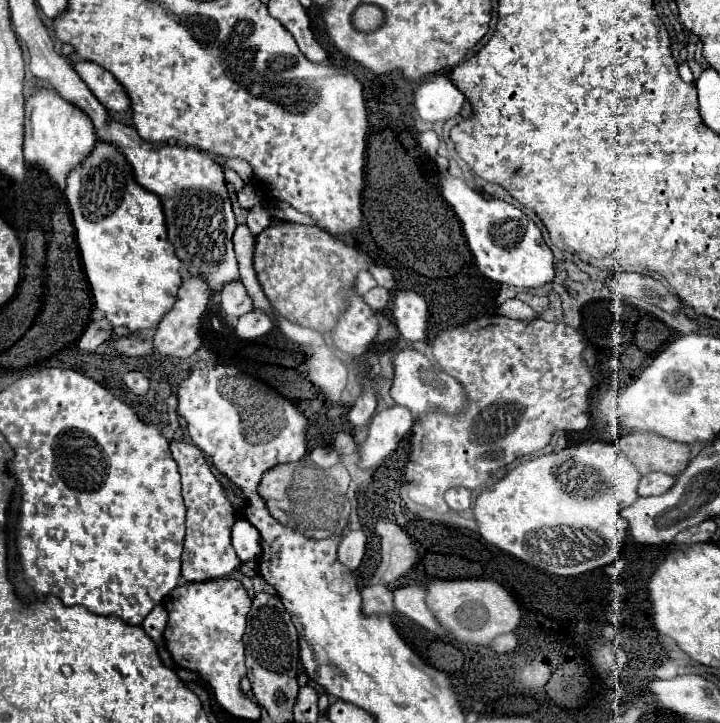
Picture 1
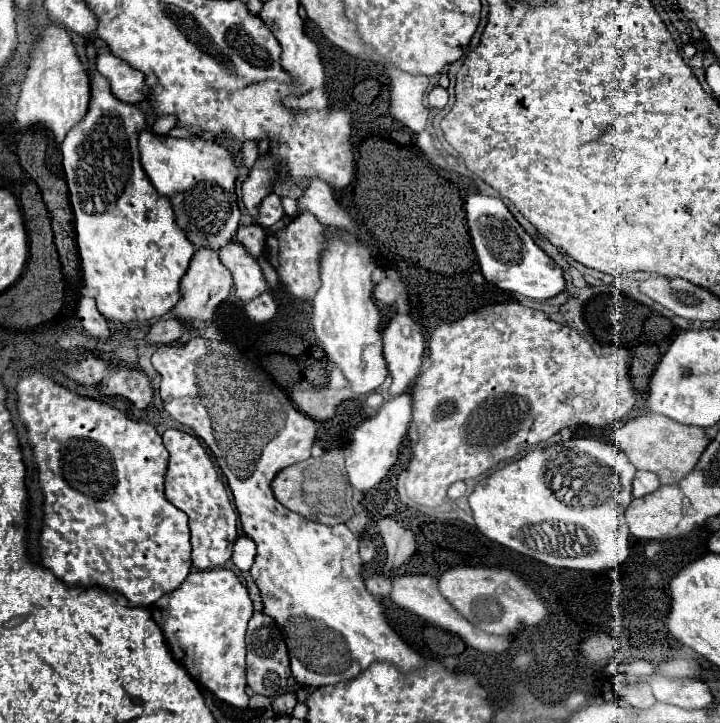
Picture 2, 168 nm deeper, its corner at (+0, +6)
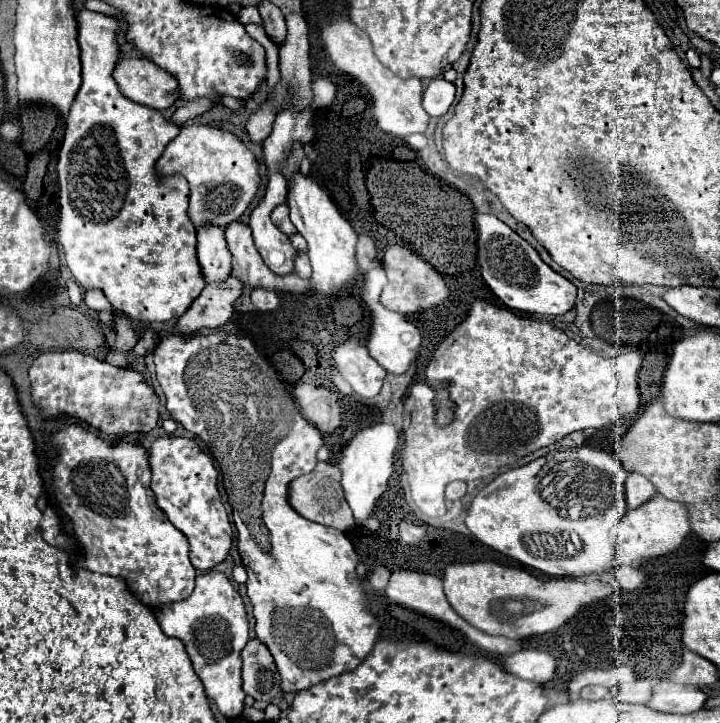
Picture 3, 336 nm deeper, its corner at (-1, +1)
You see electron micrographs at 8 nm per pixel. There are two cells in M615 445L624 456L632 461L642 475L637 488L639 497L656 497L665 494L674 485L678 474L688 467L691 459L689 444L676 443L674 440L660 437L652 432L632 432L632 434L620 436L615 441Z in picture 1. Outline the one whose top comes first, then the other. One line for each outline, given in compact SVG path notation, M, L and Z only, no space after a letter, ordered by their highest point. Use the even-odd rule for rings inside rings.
M652 432L620 436L615 445L632 461L640 475L657 472L678 477L691 459L689 444L676 443Z
M651 473L642 475L642 479L638 483L638 496L648 497L648 496L660 496L665 494L674 485L676 477L669 476L663 473Z

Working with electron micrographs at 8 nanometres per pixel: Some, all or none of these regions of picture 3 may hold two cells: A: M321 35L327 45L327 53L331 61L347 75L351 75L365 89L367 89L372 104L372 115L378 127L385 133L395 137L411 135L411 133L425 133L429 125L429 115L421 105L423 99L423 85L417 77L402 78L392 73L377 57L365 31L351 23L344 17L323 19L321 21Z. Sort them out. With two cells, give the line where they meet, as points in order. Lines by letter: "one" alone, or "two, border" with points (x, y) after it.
A: one

